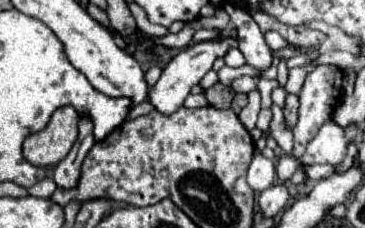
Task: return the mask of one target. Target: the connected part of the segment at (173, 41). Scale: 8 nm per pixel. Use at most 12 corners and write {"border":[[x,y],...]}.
{"border":[[189,22],[179,34],[153,38],[169,48],[185,48],[197,30],[197,22]]}

